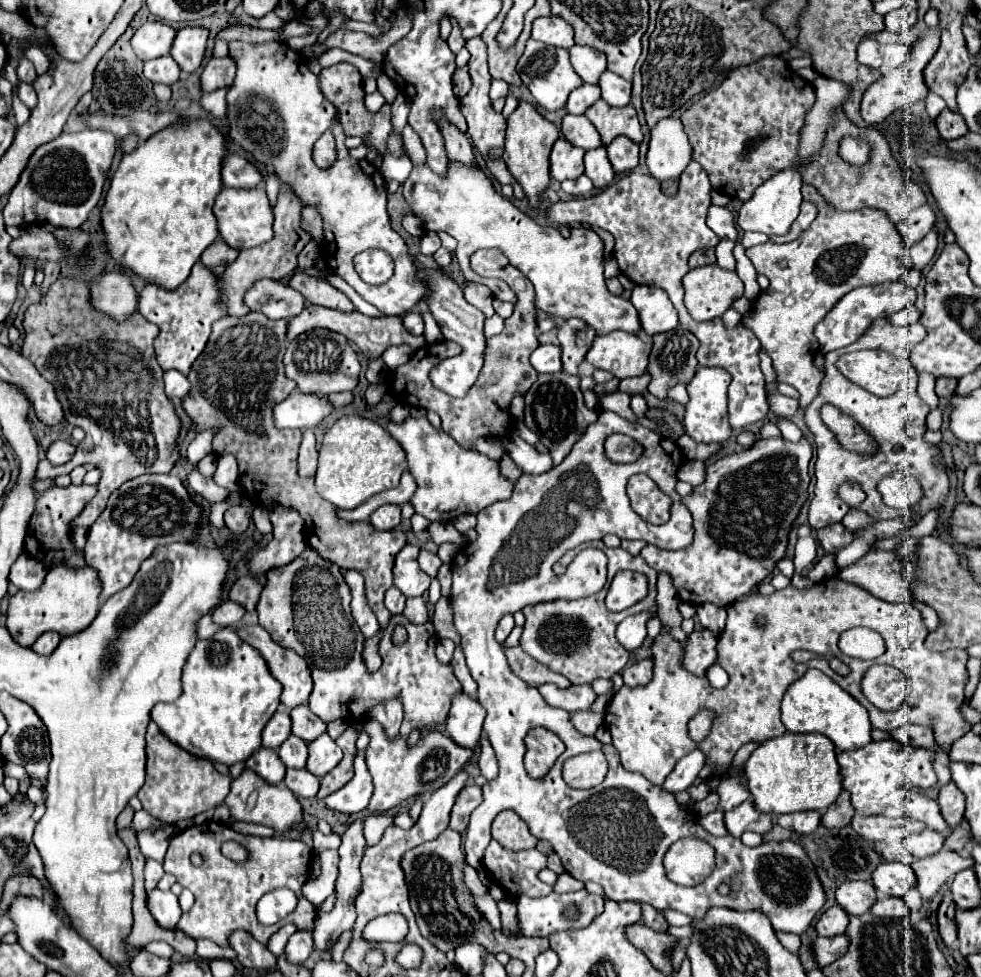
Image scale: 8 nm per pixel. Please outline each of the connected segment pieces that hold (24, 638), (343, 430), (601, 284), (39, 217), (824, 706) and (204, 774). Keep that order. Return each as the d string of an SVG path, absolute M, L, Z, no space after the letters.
M56 565L52 567L52 571L48 571L38 591L18 591L10 597L6 611L6 629L10 631L12 639L22 647L30 647L46 631L56 631L62 637L70 633L80 633L94 621L100 609L100 591L102 585L98 583L98 575L94 575L92 567L74 571L64 565Z
M358 415L338 419L324 435L318 454L318 475L314 480L316 491L338 509L354 509L372 495L398 487L406 467L406 453L400 443L392 439L380 423Z
M460 161L448 163L448 173L436 175L428 165L414 167L402 183L402 195L414 215L422 219L426 229L440 229L458 241L456 257L466 281L476 281L494 293L496 299L516 303L514 291L502 279L480 277L470 269L470 255L478 249L500 249L506 259L522 271L536 289L536 307L552 317L584 319L598 335L610 331L626 331L638 335L638 311L618 295L612 295L604 281L604 241L590 229L576 227L570 237L562 237L552 225L538 225L532 217L514 207L506 197L494 191L486 175Z
M98 129L62 133L54 141L38 147L22 171L20 181L8 195L4 223L22 227L34 221L46 221L52 225L80 227L102 197L114 153L114 135Z
M810 669L802 679L788 687L782 699L782 723L792 733L822 733L840 751L858 749L872 741L868 711L818 669Z
M154 721L148 725L146 733L146 757L146 783L138 791L138 799L150 815L162 821L172 823L178 819L192 819L202 811L214 809L228 795L232 777L218 773L210 761L194 757L166 739Z

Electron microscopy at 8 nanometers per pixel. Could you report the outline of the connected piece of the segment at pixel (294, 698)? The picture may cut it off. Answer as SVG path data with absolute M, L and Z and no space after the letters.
M260 625L242 627L238 633L244 641L248 641L252 647L256 647L262 653L270 673L282 683L284 687L282 703L288 709L306 703L312 693L312 677L306 661L294 651L274 643L270 639L270 633L264 631Z

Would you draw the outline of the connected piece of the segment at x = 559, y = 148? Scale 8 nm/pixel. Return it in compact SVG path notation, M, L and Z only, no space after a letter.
M560 137L554 143L552 155L550 155L552 177L558 181L580 177L584 173L582 157L584 157L584 149L578 149L572 143L568 143L564 137Z

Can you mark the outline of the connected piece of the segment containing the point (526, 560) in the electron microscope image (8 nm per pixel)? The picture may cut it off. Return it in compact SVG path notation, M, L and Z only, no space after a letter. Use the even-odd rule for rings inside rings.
M602 411L598 415L598 421L584 431L580 441L572 447L570 455L558 467L554 467L554 471L540 475L524 473L514 485L510 499L498 501L476 515L478 517L478 523L476 523L478 537L476 537L476 541L470 541L466 547L462 547L456 553L454 563L452 563L454 583L452 583L450 605L454 611L454 627L460 635L460 645L462 645L464 655L466 655L466 665L468 665L474 681L478 683L476 699L488 711L486 721L484 721L484 733L496 751L500 773L494 781L490 781L482 787L484 801L470 815L470 825L468 825L466 843L464 843L466 861L474 869L480 867L484 849L488 847L488 843L492 839L490 825L492 825L494 817L500 811L510 809L522 817L522 821L528 825L530 833L536 839L544 839L552 845L552 849L560 857L566 873L570 873L578 881L584 881L584 883L594 881L594 883L602 885L606 891L606 897L612 901L646 901L654 909L674 909L674 911L690 915L692 919L702 919L702 915L710 907L734 907L738 911L758 909L770 919L770 923L776 931L802 935L802 933L806 933L812 919L816 917L816 913L826 903L826 893L824 893L824 887L816 875L816 867L810 861L810 857L806 855L806 851L802 849L802 845L798 845L794 841L780 841L780 843L770 841L770 843L762 843L758 847L746 847L738 837L732 837L732 835L714 837L714 835L710 835L700 823L696 823L694 813L690 809L678 807L676 799L668 791L652 785L646 777L642 777L638 773L624 771L614 745L604 745L596 737L586 737L586 735L580 735L578 731L574 731L574 725L570 723L568 711L546 705L546 701L538 695L538 689L530 687L528 683L524 683L518 675L514 675L510 671L506 657L502 655L502 645L498 645L494 639L494 629L498 625L498 619L504 615L504 611L516 613L516 611L524 609L526 605L534 605L540 601L575 600L590 597L606 585L606 555L596 551L596 549L578 553L576 559L568 565L566 575L558 576L552 573L552 565L566 551L578 547L580 543L602 539L604 535L614 533L620 539L642 539L642 541L656 545L660 549L682 549L682 547L690 545L692 533L694 533L692 515L690 515L690 511L686 511L686 507L682 507L680 495L674 491L676 481L678 481L676 473L680 467L680 461L682 461L682 453L674 443L670 443L670 449L668 449L668 441L664 437L660 437L660 435L656 435L656 433L652 433L652 431L648 431L636 423L624 421L616 413ZM612 433L624 433L624 435L632 437L636 443L640 443L644 447L642 457L638 461L632 461L632 463L612 463L604 455L604 441ZM636 473L648 475L666 495L672 497L672 501L674 501L672 503L674 525L672 525L672 517L664 525L652 525L652 523L646 523L638 513L632 511L630 499L626 495L626 483L628 483L628 477L632 477ZM534 727L544 727L544 729L556 733L562 739L562 743L566 745L566 751L556 760L550 773L540 781L530 779L530 775L524 771L524 763L522 763L524 737ZM594 749L604 751L604 755L608 759L610 769L608 769L604 783L594 787L594 789L586 789L586 791L568 787L566 781L562 779L562 763L572 755L594 751ZM682 837L706 839L716 849L716 867L714 867L712 875L702 885L678 887L678 885L670 883L664 875L662 857L668 851L668 847L672 845L672 841L682 839Z

